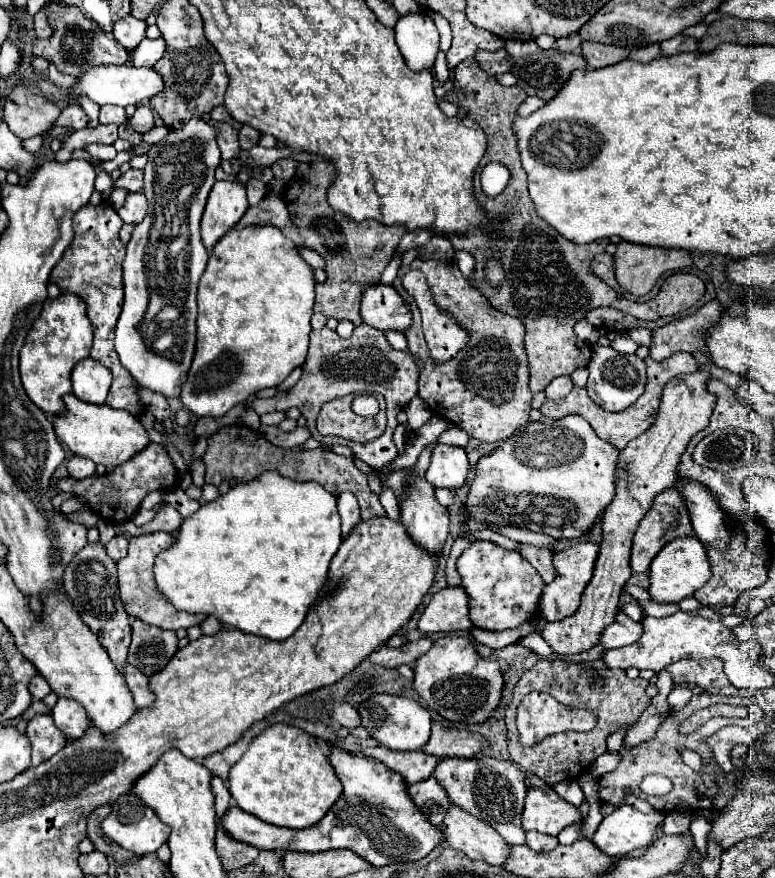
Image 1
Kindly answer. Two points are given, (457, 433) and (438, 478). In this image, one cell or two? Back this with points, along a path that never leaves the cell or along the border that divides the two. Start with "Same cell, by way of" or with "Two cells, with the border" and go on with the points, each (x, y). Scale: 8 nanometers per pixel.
Two cells, with the border (438, 442), (447, 445), (454, 445), (455, 447), (465, 448)

